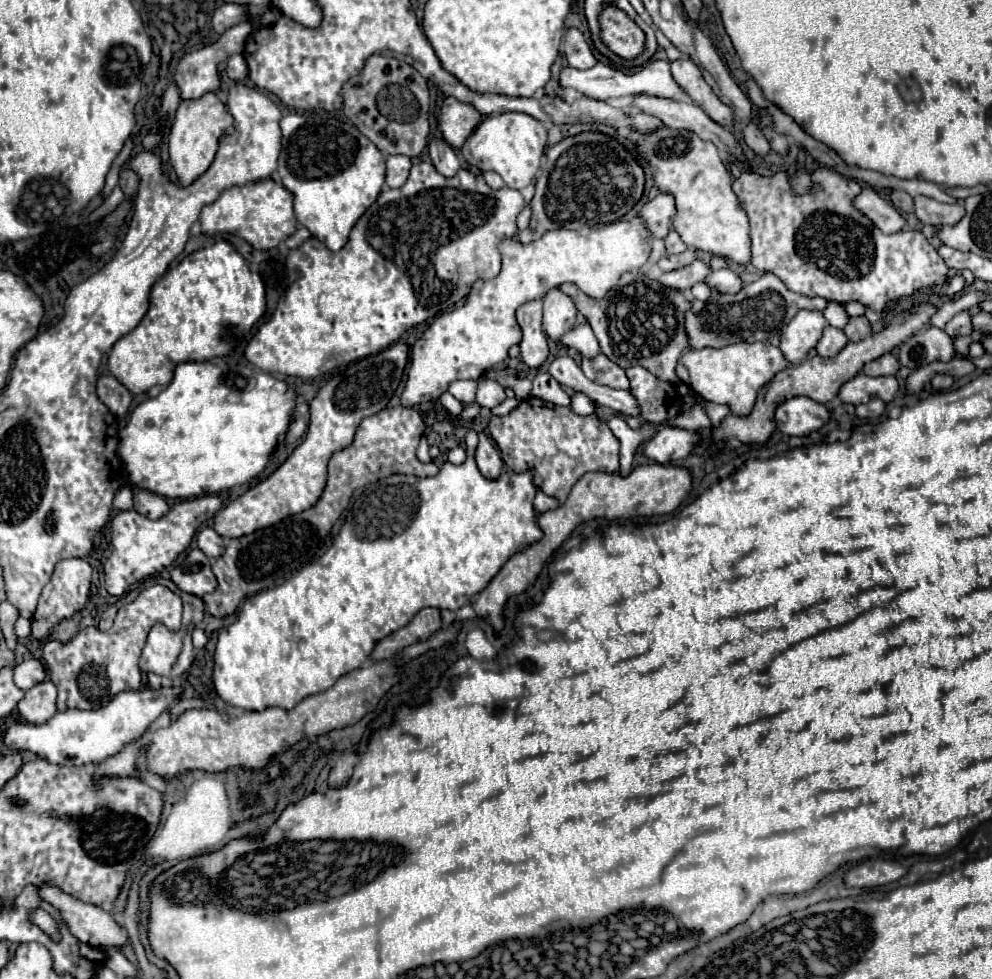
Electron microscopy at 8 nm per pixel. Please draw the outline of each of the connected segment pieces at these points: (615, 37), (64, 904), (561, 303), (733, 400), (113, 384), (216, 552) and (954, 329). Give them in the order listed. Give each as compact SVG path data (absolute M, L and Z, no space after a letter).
M613 3L601 11L599 29L601 41L621 59L637 59L645 51L643 29Z
M41 883L39 885L39 897L41 901L53 905L63 923L67 925L67 929L73 933L73 937L77 937L81 943L87 943L87 945L93 945L93 947L103 947L103 945L111 945L111 947L121 947L123 943L127 943L127 933L125 929L103 909L97 909L95 905L89 905L89 903L83 903L83 901L77 901L75 897L69 897L67 893L63 893L57 885L51 885L51 883Z
M559 289L547 291L543 297L543 329L549 339L559 341L567 331L575 327L577 309L573 301Z
M741 341L721 349L711 349L711 347L685 349L685 353L681 355L681 363L689 369L691 375L689 387L705 401L729 405L733 415L749 415L755 405L759 389L765 383L769 383L775 377L775 373L787 367L787 361L779 351L779 347L765 341L755 341L755 343Z
M101 375L97 379L97 397L109 407L109 411L123 419L129 405L131 405L131 393L111 375Z
M203 527L197 535L197 545L199 549L209 557L209 559L217 559L223 549L225 549L225 543L223 543L223 537L217 535L211 527Z
M969 311L957 313L957 315L945 325L945 333L951 335L951 337L957 337L957 335L971 335L973 329L971 329L971 315L969 315Z

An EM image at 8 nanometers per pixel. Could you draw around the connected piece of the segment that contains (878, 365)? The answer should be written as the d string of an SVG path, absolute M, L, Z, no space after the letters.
M883 355L871 363L867 363L863 367L863 373L865 375L871 375L871 377L879 377L879 375L895 375L899 371L901 363L897 361L895 355Z

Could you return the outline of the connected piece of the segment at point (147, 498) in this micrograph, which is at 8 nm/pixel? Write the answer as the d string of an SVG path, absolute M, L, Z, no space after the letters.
M133 489L133 501L135 501L135 511L149 517L149 519L159 519L165 513L169 513L169 505L161 495L155 495L145 489Z

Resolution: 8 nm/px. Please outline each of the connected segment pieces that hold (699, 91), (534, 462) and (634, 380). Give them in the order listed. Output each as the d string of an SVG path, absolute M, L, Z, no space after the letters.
M689 57L673 61L671 73L673 79L685 89L687 97L701 109L705 109L705 113L709 113L715 123L729 131L733 129L733 111L713 93L713 89L709 89L709 83L701 77L701 69L697 69L697 65Z
M537 397L523 399L517 409L503 417L491 417L489 433L497 443L509 471L535 469L535 485L563 503L571 487L587 471L619 469L619 439L597 415L575 415L569 407L555 407Z
M629 367L625 373L627 373L627 379L631 383L629 391L637 399L637 407L639 407L637 417L623 415L627 425L631 425L631 429L639 429L645 423L649 423L649 425L667 423L669 421L669 415L667 415L669 395L659 385L659 379L641 367Z

